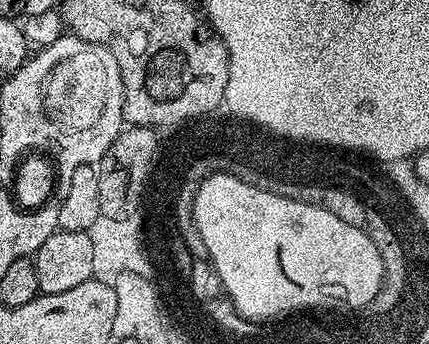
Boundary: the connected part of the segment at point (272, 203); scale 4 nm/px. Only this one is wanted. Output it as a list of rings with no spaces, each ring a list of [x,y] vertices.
[[[233,176],[209,179],[208,187],[201,187],[199,197],[199,230],[204,239],[207,240],[208,246],[215,253],[217,272],[223,273],[223,277],[218,282],[222,286],[222,292],[230,298],[235,306],[235,312],[240,318],[244,318],[246,313],[255,313],[255,323],[265,323],[270,317],[282,318],[287,313],[289,305],[305,305],[308,303],[349,303],[349,305],[359,308],[363,303],[374,298],[376,294],[375,285],[383,282],[382,254],[379,253],[375,246],[375,240],[370,236],[367,229],[358,225],[351,225],[345,219],[333,215],[319,205],[310,205],[304,201],[283,197],[280,193],[249,186],[248,183],[241,183],[241,180],[235,179]]]

